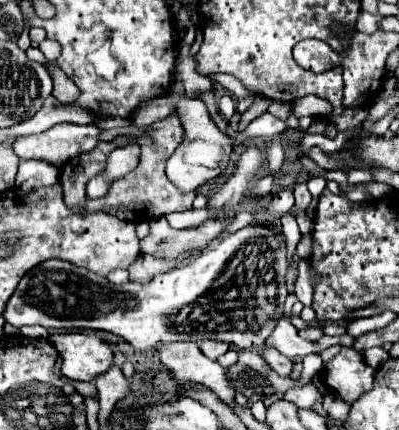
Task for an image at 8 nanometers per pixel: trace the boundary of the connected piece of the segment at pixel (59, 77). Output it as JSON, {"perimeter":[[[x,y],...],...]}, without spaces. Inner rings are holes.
{"perimeter":[[[50,63],[50,73],[52,73],[52,79],[54,79],[52,95],[64,105],[74,103],[74,99],[80,97],[80,89],[60,71],[60,67],[56,63]]]}

